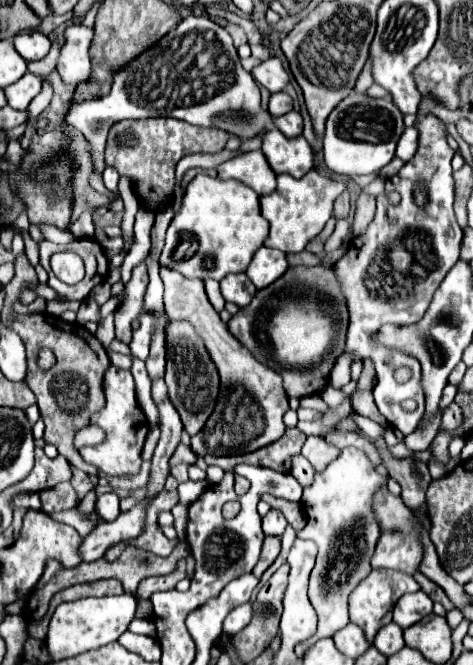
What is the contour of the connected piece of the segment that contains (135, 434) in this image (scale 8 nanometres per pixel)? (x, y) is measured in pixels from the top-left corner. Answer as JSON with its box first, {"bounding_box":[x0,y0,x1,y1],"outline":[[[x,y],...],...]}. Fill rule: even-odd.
{"bounding_box":[80,364,148,476],"outline":[[[110,364],[110,368],[104,374],[104,396],[106,404],[102,412],[96,412],[91,416],[90,425],[100,426],[106,432],[106,438],[102,444],[96,446],[84,446],[80,448],[80,454],[86,462],[100,468],[106,476],[126,476],[126,474],[138,474],[142,468],[142,446],[148,434],[148,420],[144,412],[140,410],[136,398],[134,398],[134,380],[130,370],[116,368]]]}

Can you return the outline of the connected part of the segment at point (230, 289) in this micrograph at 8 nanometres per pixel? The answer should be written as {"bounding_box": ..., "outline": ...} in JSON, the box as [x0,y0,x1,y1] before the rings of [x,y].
{"bounding_box":[220,274,256,308],"outline":[[[228,274],[220,280],[220,290],[226,302],[234,302],[236,306],[244,308],[256,294],[254,284],[246,274]]]}

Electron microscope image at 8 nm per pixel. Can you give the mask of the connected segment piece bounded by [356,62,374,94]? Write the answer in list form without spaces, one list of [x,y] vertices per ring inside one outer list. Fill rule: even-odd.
[[[368,62],[366,66],[364,66],[364,70],[362,70],[362,74],[360,74],[360,78],[358,78],[358,82],[356,82],[356,92],[366,92],[372,84],[374,84],[374,80],[372,80],[372,66],[370,66],[372,62]]]

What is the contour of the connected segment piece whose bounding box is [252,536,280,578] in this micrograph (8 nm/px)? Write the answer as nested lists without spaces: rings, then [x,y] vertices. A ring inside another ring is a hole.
[[[266,536],[264,544],[262,544],[262,552],[260,552],[260,560],[256,564],[256,568],[252,570],[256,578],[260,578],[264,574],[264,570],[274,562],[274,558],[280,552],[280,538],[278,536]]]

